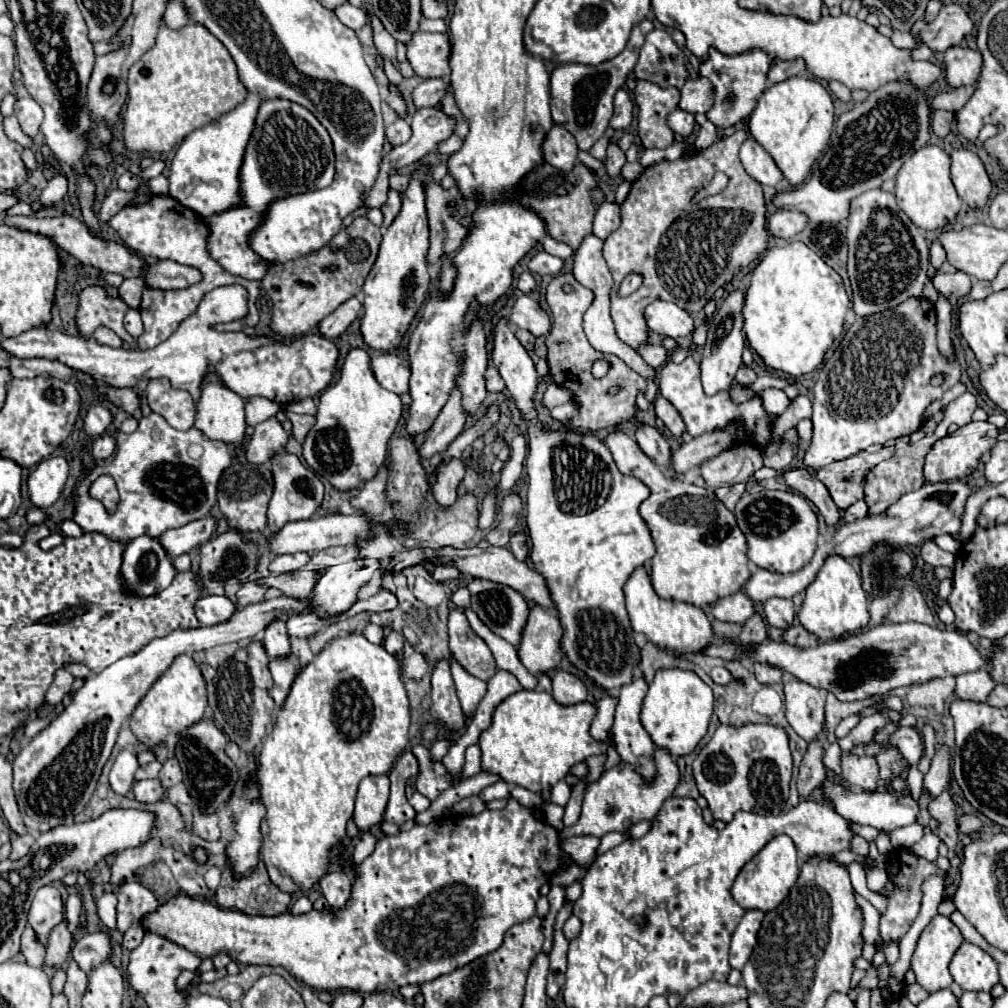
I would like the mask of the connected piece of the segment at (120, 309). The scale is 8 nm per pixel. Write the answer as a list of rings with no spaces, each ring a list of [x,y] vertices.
[[[89,286],[79,296],[77,326],[83,336],[91,336],[95,328],[107,326],[117,332],[121,340],[133,344],[133,338],[123,326],[123,316],[127,314],[127,304],[121,298],[109,298],[107,292],[99,286]]]

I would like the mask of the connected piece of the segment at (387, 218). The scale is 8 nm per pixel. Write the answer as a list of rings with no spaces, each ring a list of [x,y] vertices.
[[[389,190],[387,202],[381,206],[381,212],[383,212],[383,226],[385,226],[385,228],[393,222],[393,218],[397,216],[399,210],[401,210],[401,194],[395,192],[395,190]]]

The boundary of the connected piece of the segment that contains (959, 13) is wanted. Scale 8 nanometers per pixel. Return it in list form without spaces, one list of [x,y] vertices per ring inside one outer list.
[[[947,4],[933,22],[925,22],[923,18],[917,20],[917,24],[911,28],[911,34],[921,36],[921,40],[933,52],[945,52],[947,48],[957,46],[971,30],[973,22],[967,12],[959,4]]]

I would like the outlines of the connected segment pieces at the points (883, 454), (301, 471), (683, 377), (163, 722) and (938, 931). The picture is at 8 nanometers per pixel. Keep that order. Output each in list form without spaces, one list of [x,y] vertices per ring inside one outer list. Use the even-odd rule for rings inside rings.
[[[893,446],[882,447],[877,452],[859,452],[855,456],[819,468],[815,476],[827,486],[835,506],[839,510],[845,510],[865,496],[863,486],[869,470],[889,459],[894,452]]]
[[[287,450],[273,454],[271,464],[273,464],[273,468],[271,468],[273,496],[269,502],[267,518],[269,518],[269,530],[277,532],[277,528],[281,528],[283,524],[295,522],[295,520],[307,520],[317,512],[317,508],[323,502],[323,484],[311,468],[301,464],[301,460],[295,454],[289,454]]]
[[[687,356],[681,364],[667,360],[667,364],[657,370],[657,386],[659,386],[659,394],[663,398],[667,398],[677,408],[677,412],[681,414],[681,418],[685,422],[685,430],[691,436],[699,436],[699,434],[715,432],[715,430],[727,430],[729,426],[741,426],[749,432],[749,442],[753,446],[757,446],[759,450],[763,450],[773,440],[771,434],[773,434],[775,416],[771,416],[765,410],[761,396],[753,396],[751,400],[739,402],[739,404],[731,400],[727,390],[721,390],[713,396],[707,396],[701,386],[699,364],[695,362],[693,356]]]
[[[177,656],[173,664],[155,680],[155,684],[149,688],[149,692],[141,698],[141,702],[129,716],[131,732],[139,742],[153,748],[161,744],[169,734],[177,734],[181,732],[181,728],[189,728],[189,724],[201,720],[205,708],[207,708],[207,692],[199,666],[193,662],[191,656]]]
[[[937,914],[923,930],[911,958],[911,970],[917,976],[917,984],[929,992],[947,988],[953,982],[949,962],[961,944],[963,936],[959,928],[947,916]]]

